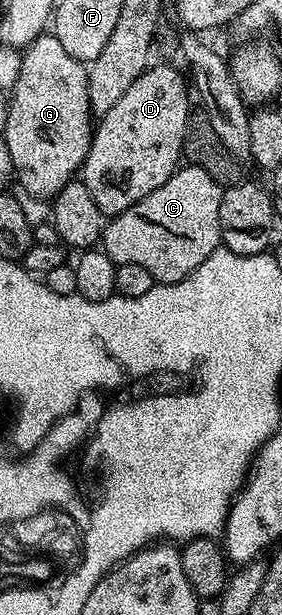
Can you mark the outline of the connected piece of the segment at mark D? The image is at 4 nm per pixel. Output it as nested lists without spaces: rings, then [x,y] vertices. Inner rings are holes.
[[[165,63],[158,67],[149,65],[123,97],[96,120],[79,179],[87,185],[95,205],[105,216],[131,209],[135,201],[143,201],[147,193],[159,189],[178,170],[183,159],[185,129],[191,118],[189,91],[186,76],[184,79],[175,68]]]

